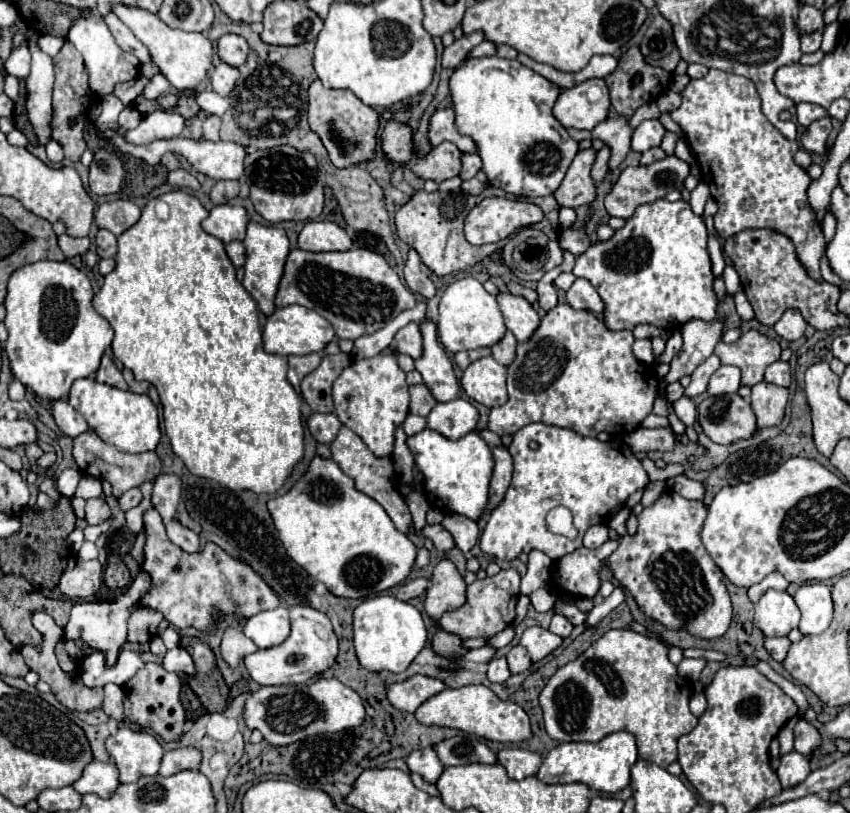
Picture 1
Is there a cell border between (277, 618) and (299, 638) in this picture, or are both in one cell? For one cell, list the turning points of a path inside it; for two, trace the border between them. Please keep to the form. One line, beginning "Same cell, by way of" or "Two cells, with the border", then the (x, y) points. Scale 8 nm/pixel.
Two cells, with the border (258, 649), (269, 649), (270, 647), (275, 647), (276, 645), (283, 643), (288, 638), (288, 635), (290, 635), (291, 633), (289, 608)

